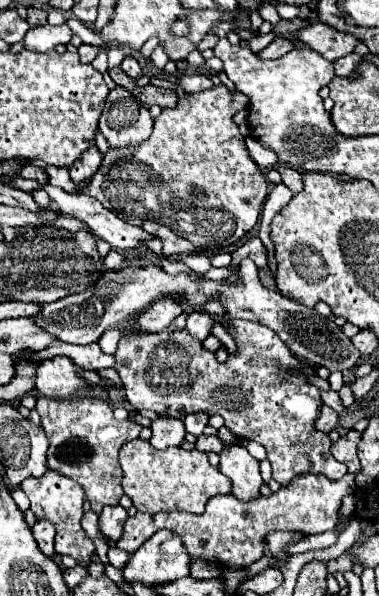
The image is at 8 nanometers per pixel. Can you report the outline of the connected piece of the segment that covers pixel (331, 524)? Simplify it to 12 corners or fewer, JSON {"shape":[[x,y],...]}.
{"shape":[[300,473],[272,497],[202,515],[136,513],[116,547],[170,529],[192,559],[244,569],[270,531],[334,529],[354,473]]}

